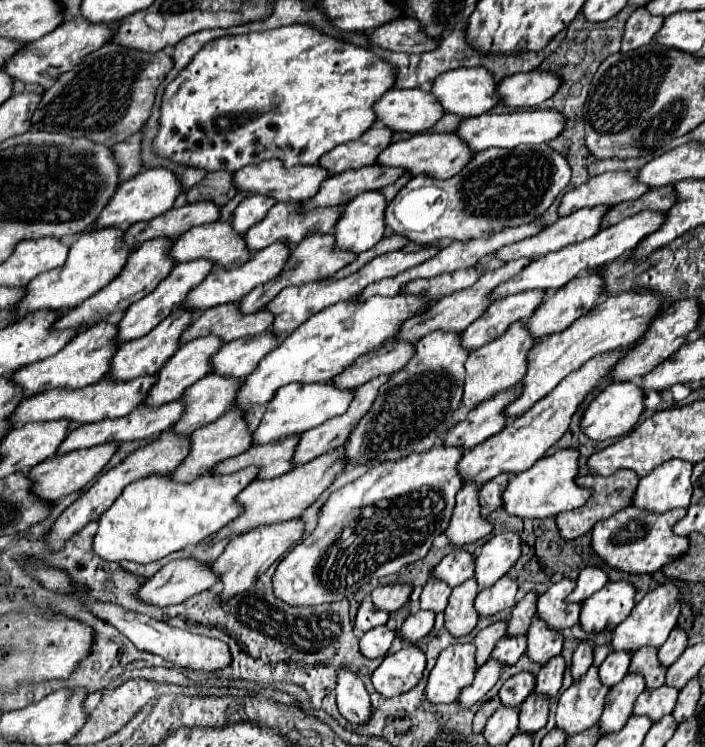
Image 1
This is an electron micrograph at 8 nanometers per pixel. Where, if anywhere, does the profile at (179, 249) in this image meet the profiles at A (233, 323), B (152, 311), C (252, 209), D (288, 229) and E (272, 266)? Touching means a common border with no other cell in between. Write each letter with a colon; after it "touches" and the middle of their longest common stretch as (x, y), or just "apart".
A: apart
B: touches (196, 260)
C: touches (234, 229)
D: touches (246, 245)
E: touches (236, 265)

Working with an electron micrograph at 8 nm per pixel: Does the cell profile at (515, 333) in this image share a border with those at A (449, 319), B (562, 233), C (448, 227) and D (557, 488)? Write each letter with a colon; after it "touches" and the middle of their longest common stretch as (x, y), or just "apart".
A: apart
B: apart
C: apart
D: apart

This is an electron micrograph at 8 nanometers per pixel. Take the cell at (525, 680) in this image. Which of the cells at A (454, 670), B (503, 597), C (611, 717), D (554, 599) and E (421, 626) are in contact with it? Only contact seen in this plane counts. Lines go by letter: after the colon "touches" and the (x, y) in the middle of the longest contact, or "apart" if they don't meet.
A: apart
B: apart
C: apart
D: apart
E: apart

